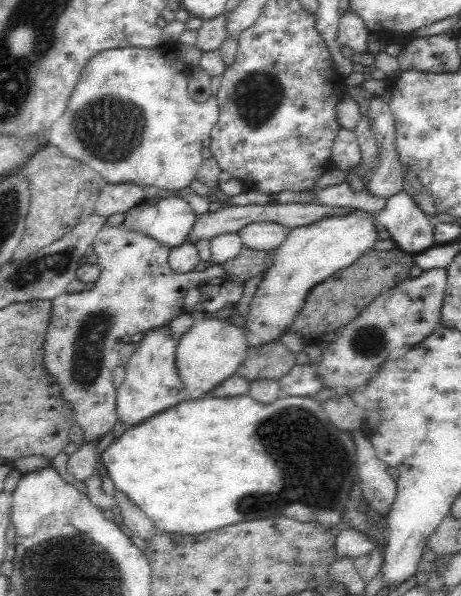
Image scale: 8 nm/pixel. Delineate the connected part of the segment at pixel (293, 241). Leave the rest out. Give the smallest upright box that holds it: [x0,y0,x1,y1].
[243,209,378,347]

